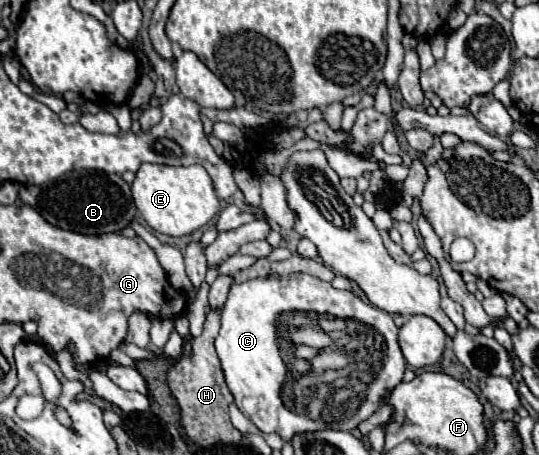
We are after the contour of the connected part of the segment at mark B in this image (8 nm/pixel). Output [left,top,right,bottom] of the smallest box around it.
[20,171,138,235]

